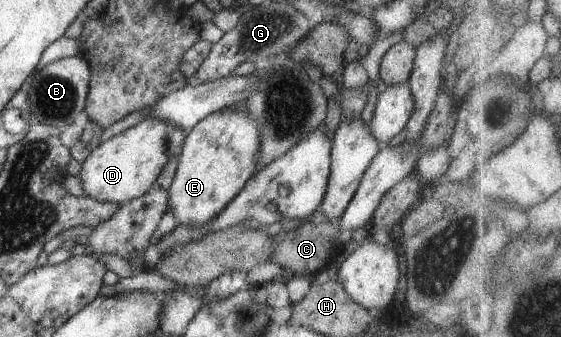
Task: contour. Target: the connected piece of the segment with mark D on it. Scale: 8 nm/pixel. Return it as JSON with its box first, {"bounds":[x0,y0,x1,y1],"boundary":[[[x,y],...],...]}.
{"bounds":[77,117,184,206],"boundary":[[[157,117],[143,119],[135,127],[111,137],[87,153],[77,175],[85,194],[101,203],[107,201],[120,206],[138,199],[155,186],[167,161],[180,155],[184,139],[183,129],[169,121]]]}

